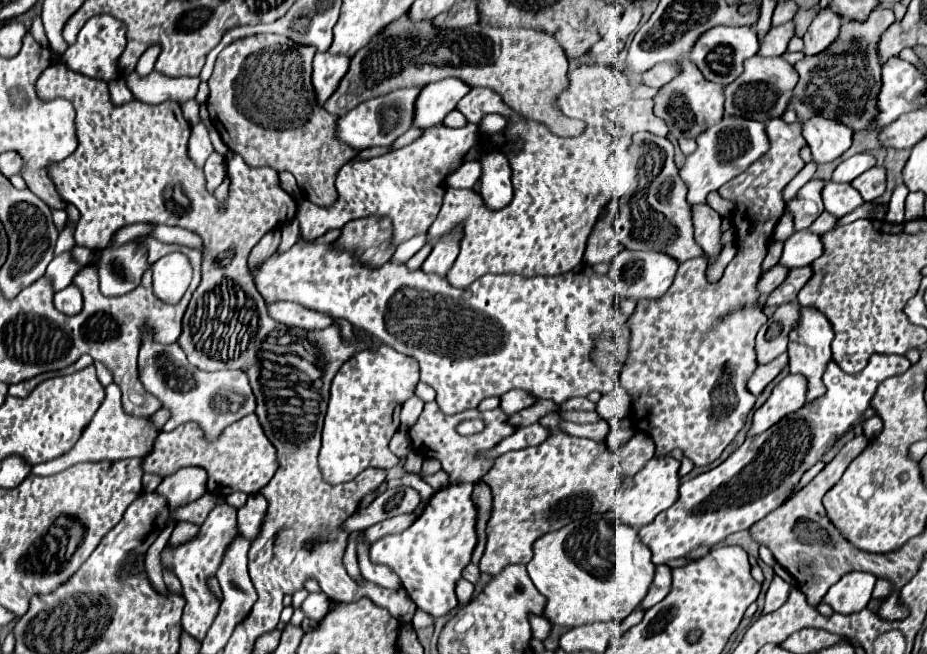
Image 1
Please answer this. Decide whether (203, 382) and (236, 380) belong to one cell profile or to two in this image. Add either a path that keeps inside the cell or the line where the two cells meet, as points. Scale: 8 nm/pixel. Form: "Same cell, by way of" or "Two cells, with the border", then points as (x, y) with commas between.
Same cell, by way of (220, 382)

